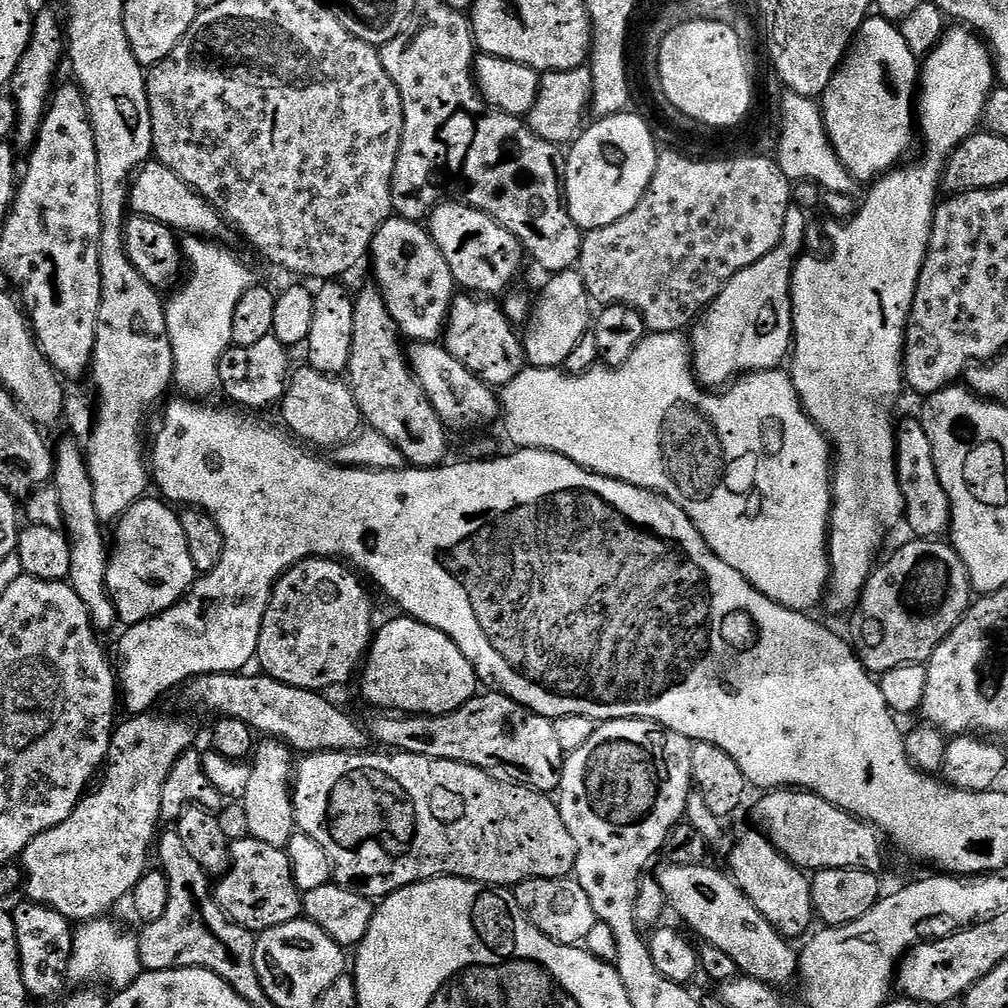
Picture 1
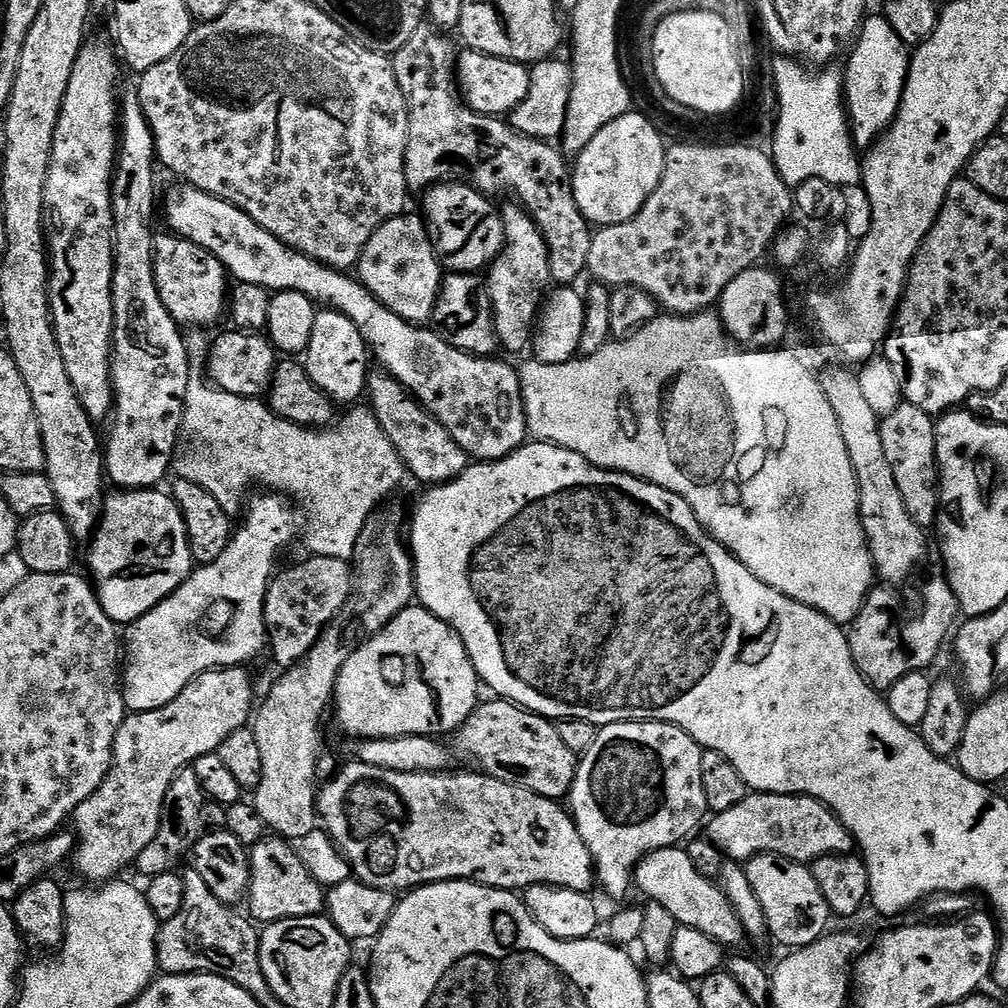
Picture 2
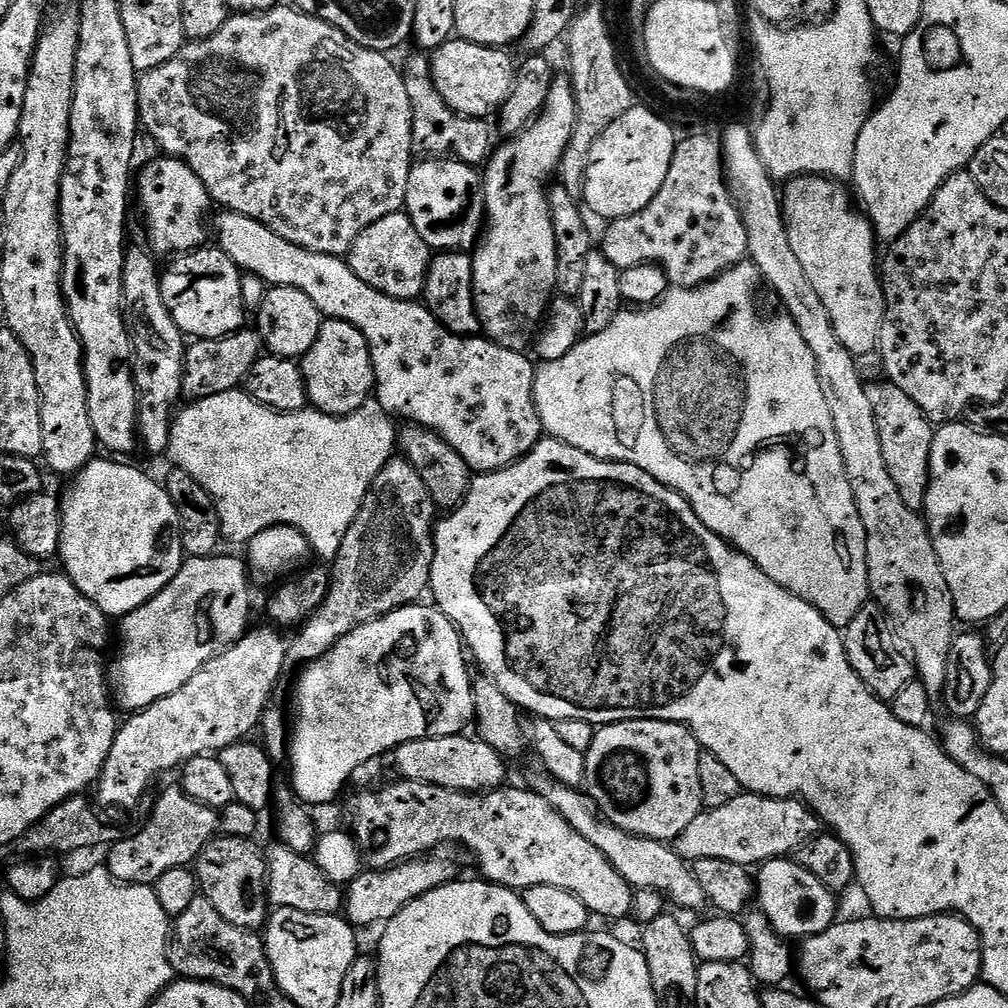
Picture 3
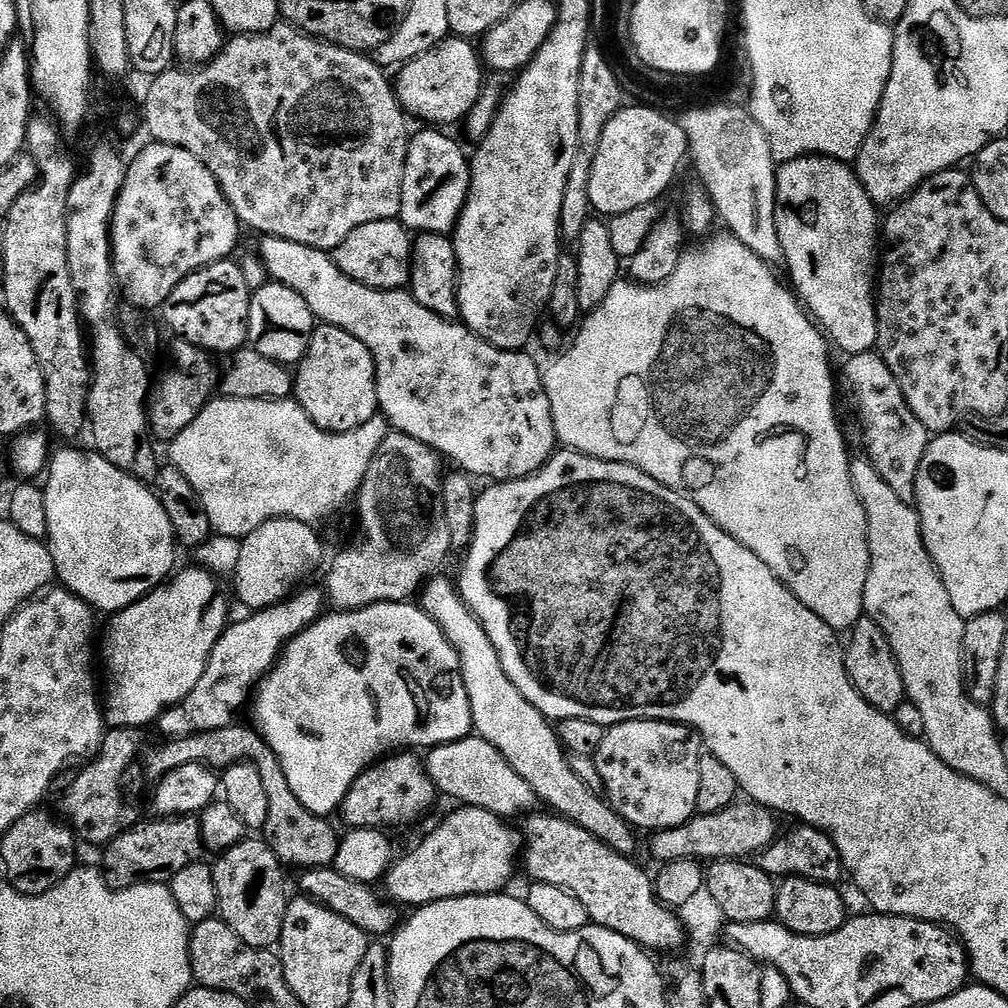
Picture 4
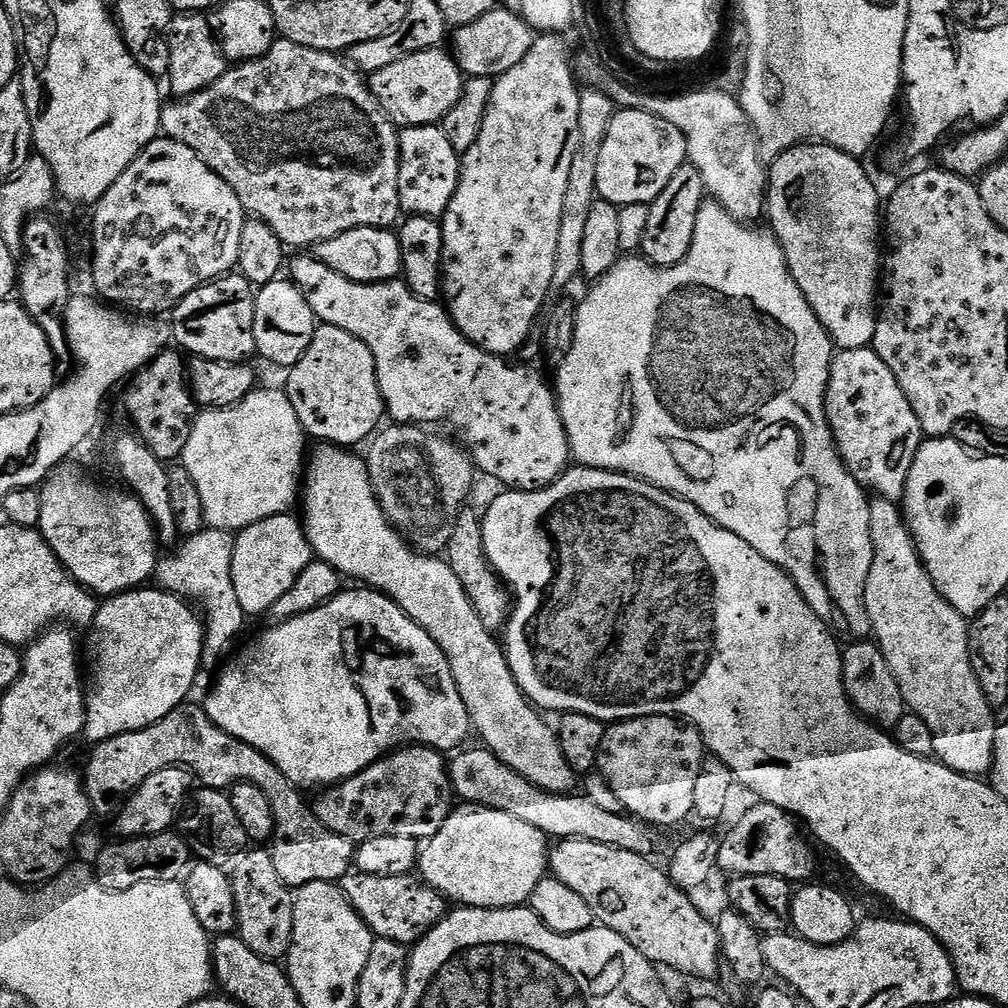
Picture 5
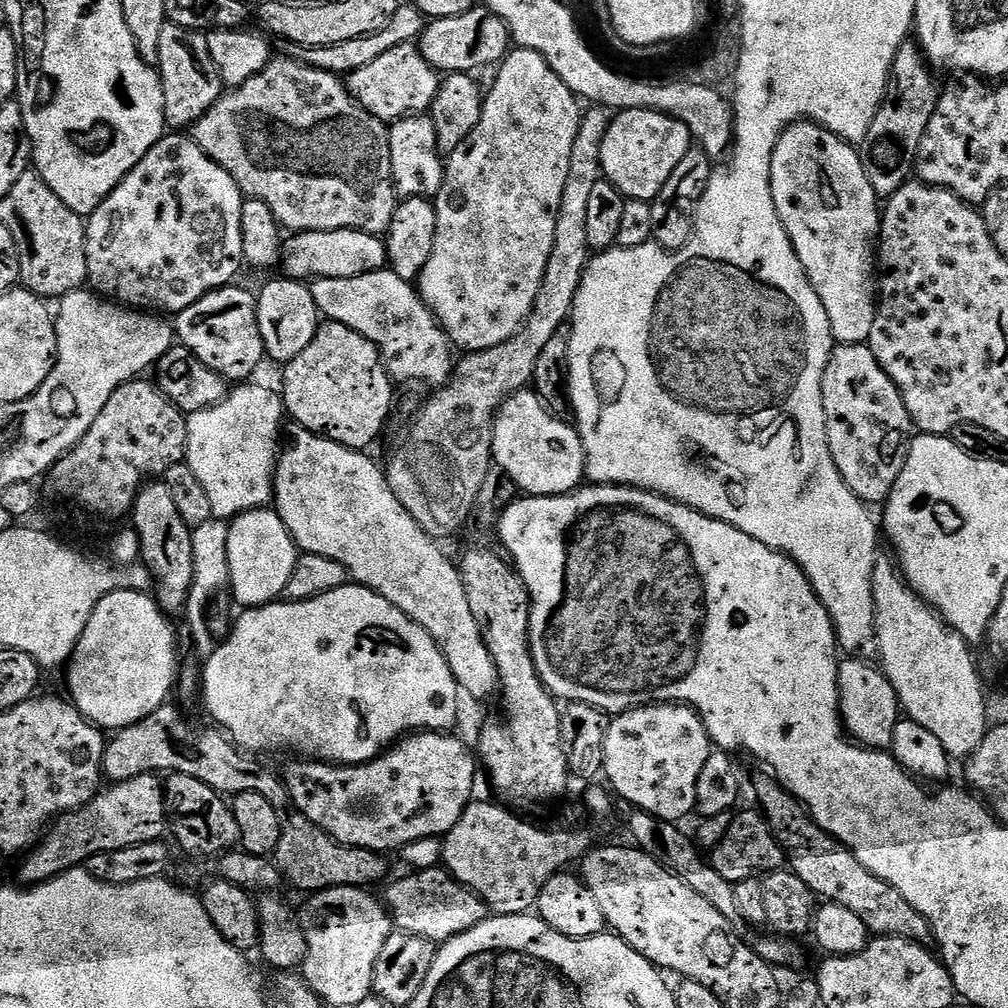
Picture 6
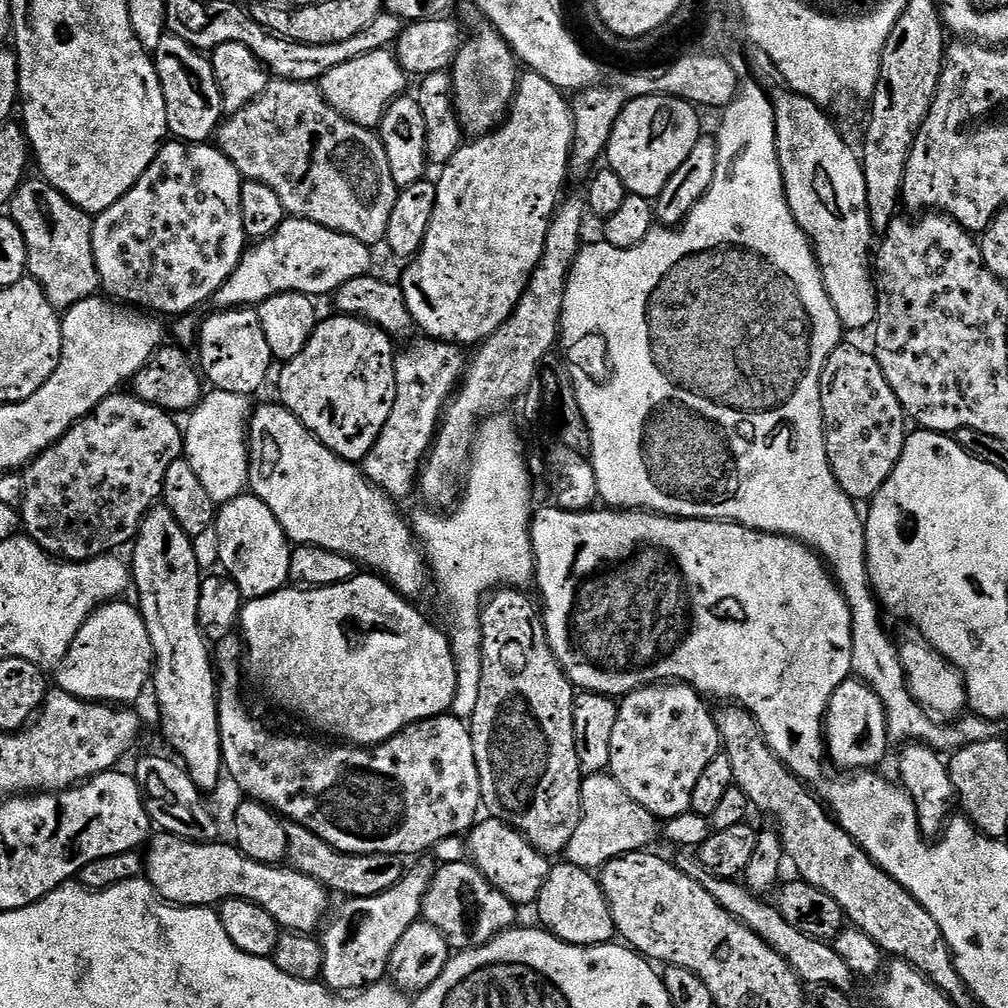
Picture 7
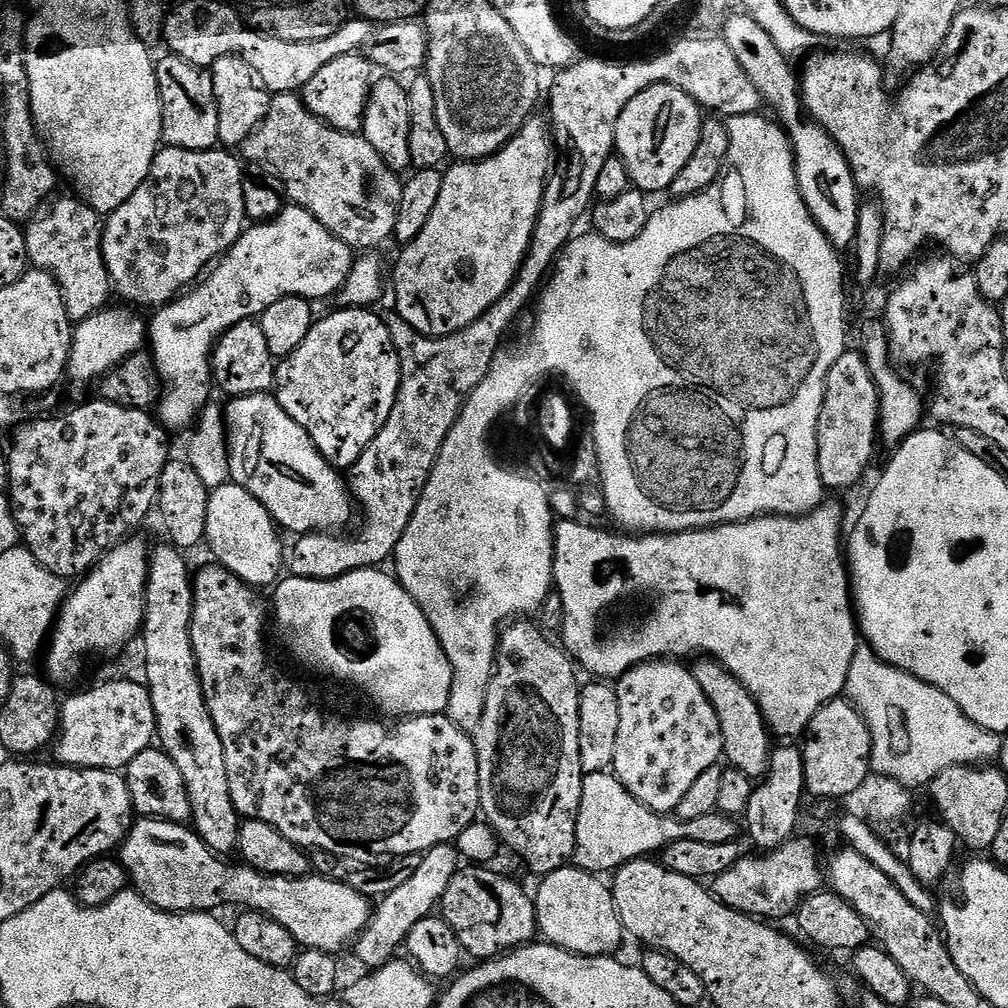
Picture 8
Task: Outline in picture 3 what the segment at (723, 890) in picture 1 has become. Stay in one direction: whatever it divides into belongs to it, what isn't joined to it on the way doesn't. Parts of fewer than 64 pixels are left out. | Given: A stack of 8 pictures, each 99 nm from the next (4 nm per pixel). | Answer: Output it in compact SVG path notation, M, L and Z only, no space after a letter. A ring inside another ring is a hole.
M547 774L539 775L530 783L531 791L546 798L553 810L560 812L564 821L574 830L578 830L578 834L582 834L582 838L586 838L590 846L602 850L610 866L614 866L614 870L618 870L618 874L622 874L622 878L632 885L633 889L658 892L671 903L673 900L680 908L705 907L702 886L698 886L698 878L692 872L689 861L683 860L675 847L662 840L632 836L626 830L614 826L605 816L601 816L596 804L583 791L567 788L565 784L558 783Z

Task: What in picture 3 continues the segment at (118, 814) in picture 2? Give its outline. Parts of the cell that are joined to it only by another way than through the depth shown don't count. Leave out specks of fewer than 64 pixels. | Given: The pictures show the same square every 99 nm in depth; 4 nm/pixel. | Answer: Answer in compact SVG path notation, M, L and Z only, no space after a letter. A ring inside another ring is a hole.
M275 627L256 628L245 632L238 643L232 645L221 654L215 656L182 690L154 702L144 711L129 715L128 721L121 723L116 729L114 746L110 746L108 760L100 772L98 789L100 800L106 807L132 808L144 796L144 791L152 784L155 776L168 772L171 768L179 769L188 760L205 754L218 754L226 746L247 740L259 729L260 719L265 708L269 707L272 691L280 680L284 668L289 667L288 645L284 640L285 633Z

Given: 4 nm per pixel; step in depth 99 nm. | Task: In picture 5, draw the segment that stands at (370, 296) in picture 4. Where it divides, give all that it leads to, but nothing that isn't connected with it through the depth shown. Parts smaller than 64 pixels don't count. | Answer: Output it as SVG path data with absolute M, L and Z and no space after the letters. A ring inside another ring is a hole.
M296 254L290 260L290 279L310 302L320 324L338 326L346 334L354 334L374 354L378 386L384 399L389 421L397 424L429 426L445 420L456 431L455 439L466 446L472 463L481 473L504 484L505 489L533 492L555 482L570 467L568 431L560 417L560 406L553 385L548 384L532 368L524 364L508 364L502 356L491 356L474 346L458 331L447 311L437 301L418 298L403 279L384 280L380 284L363 284L342 278L330 266L312 254Z

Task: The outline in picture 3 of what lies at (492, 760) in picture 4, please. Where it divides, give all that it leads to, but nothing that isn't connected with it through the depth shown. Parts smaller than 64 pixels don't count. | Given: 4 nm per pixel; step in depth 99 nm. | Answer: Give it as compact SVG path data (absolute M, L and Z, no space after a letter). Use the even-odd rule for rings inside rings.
M468 734L408 742L395 748L390 760L401 781L412 780L416 784L438 786L451 792L492 793L505 787L504 779L508 776L505 757L495 752L485 740L471 740Z

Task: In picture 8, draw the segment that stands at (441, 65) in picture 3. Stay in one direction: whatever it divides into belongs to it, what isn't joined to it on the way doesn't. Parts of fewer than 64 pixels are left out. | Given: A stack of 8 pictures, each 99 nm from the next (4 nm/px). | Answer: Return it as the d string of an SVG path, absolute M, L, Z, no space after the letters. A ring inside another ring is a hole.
M351 52L342 58L334 58L334 62L326 62L326 66L322 66L322 70L318 70L318 74L314 74L310 82L306 82L302 99L310 114L314 114L334 130L360 134L364 131L364 114L373 83L372 63L362 54Z

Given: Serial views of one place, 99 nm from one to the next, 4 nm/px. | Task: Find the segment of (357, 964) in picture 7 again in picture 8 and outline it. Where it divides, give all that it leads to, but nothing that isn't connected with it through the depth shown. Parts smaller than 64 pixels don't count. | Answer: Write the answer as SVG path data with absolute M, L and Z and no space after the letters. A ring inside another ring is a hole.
M439 844L420 856L420 865L404 885L398 886L390 894L386 894L375 905L368 925L361 929L354 941L356 956L365 964L365 969L375 970L387 964L389 960L401 951L407 941L410 930L422 922L422 918L433 915L437 911L440 899L446 894L446 886L450 886L450 878L458 871L462 864L462 857L452 844Z

